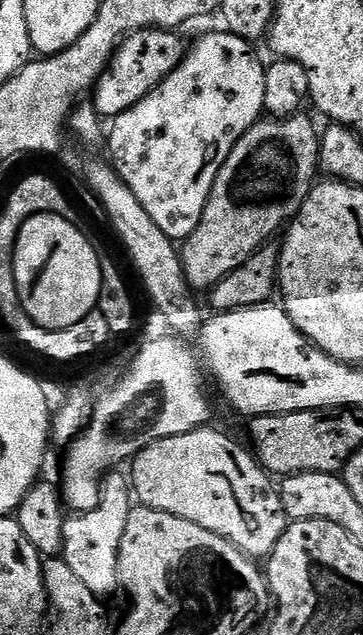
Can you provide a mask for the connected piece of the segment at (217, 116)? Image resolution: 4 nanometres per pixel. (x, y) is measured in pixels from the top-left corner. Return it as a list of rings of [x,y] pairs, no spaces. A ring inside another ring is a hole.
[[[228,30],[220,31],[207,33],[194,48],[192,45],[185,53],[184,62],[158,88],[151,89],[131,110],[112,117],[111,127],[107,132],[107,152],[113,155],[113,160],[111,159],[112,167],[116,168],[117,175],[132,190],[135,198],[139,198],[143,210],[147,210],[147,214],[151,214],[155,226],[159,226],[159,230],[163,230],[163,234],[167,234],[170,240],[174,242],[184,242],[188,240],[191,234],[195,234],[195,230],[201,225],[201,215],[207,206],[209,195],[213,193],[215,178],[219,174],[219,170],[223,170],[223,166],[227,162],[231,150],[239,142],[239,138],[243,138],[243,134],[247,134],[247,130],[262,119],[265,112],[266,65],[261,64],[260,58],[253,53],[253,48],[249,45],[252,43],[246,37],[234,36]]]

